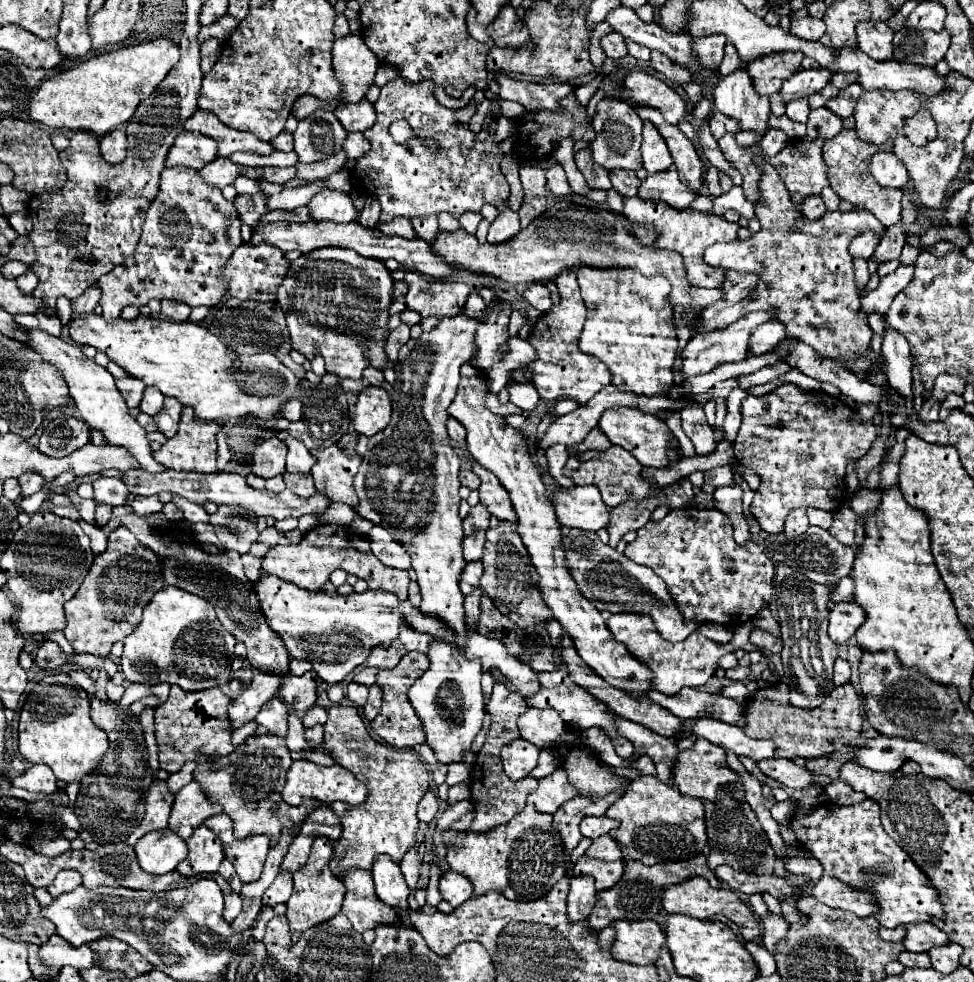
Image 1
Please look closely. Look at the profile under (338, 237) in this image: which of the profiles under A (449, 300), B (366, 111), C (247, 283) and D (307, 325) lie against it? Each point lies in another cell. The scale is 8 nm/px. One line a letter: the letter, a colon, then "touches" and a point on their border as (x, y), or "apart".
A: touches (427, 276)
B: apart
C: touches (267, 244)
D: touches (348, 248)

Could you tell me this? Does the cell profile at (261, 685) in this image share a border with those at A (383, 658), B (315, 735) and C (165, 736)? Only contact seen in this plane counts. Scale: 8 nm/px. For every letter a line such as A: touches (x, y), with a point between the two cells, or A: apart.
A: apart
B: apart
C: touches (228, 715)

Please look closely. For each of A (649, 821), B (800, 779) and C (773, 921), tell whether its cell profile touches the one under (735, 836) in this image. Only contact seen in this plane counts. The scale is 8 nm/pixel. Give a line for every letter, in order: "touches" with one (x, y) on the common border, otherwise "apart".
A: touches (704, 822)
B: apart
C: apart

